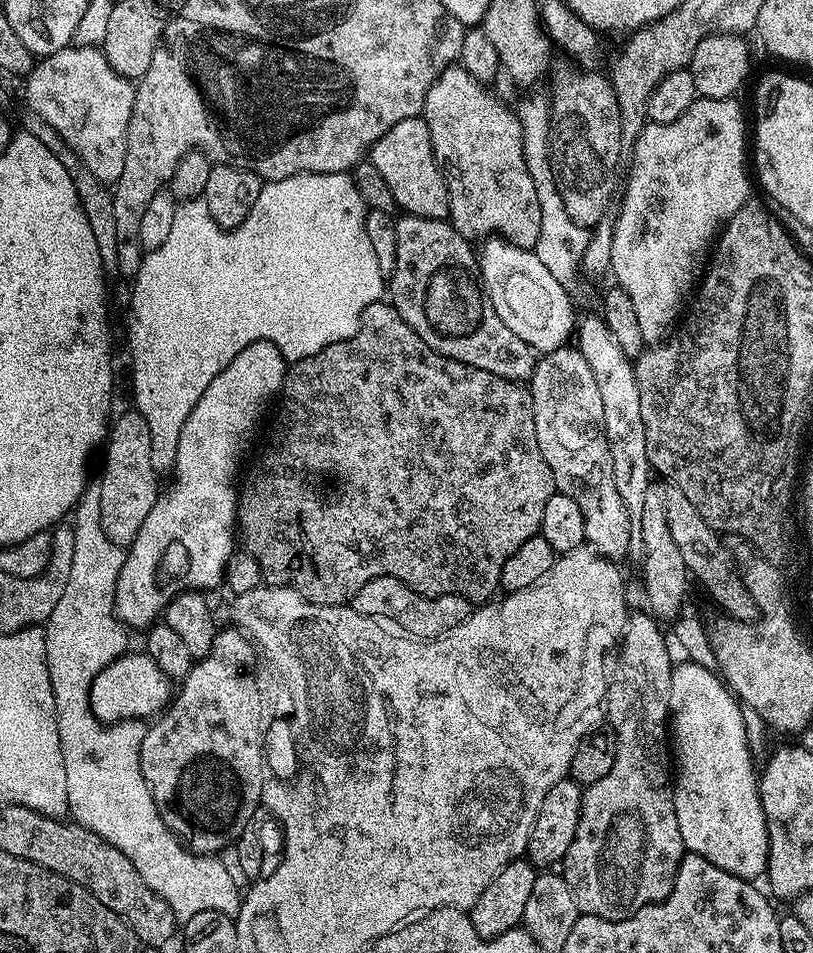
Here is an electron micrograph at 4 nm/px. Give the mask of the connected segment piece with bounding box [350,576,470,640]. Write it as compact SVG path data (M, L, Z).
M379 576L370 578L362 590L350 601L351 607L363 616L375 616L381 622L395 626L401 633L415 636L418 640L435 640L452 632L469 614L470 605L461 596L423 596L406 586L398 578Z

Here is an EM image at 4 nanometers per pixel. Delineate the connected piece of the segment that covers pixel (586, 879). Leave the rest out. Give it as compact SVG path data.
M629 615L628 622L624 626L624 634L618 645L620 652L620 665L616 668L616 676L611 677L606 697L606 724L610 729L611 735L616 742L616 753L614 754L614 766L610 766L610 774L606 778L598 778L598 782L587 785L584 788L582 798L582 810L578 818L578 830L574 830L574 842L570 842L570 850L565 854L562 861L562 875L566 883L570 886L570 894L574 894L577 913L585 916L597 916L603 920L625 920L638 910L645 908L647 904L657 904L659 900L665 900L674 886L676 871L680 865L680 860L686 855L686 849L682 842L682 830L678 830L678 818L674 810L672 801L672 789L674 787L674 776L670 771L670 713L668 703L670 702L670 678L674 663L670 655L667 654L667 642L665 640L665 629L660 629L651 615L636 616Z

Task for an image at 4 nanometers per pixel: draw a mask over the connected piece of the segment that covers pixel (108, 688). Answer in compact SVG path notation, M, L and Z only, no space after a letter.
M132 650L114 662L110 662L110 666L106 666L97 674L88 697L92 703L92 713L97 720L119 722L121 720L143 721L144 716L155 717L167 709L173 695L174 688L168 676L162 674L162 670L158 670L156 663L143 651Z

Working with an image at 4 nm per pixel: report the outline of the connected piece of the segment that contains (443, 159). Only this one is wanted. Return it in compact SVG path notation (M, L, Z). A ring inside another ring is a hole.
M453 66L446 69L440 77L433 82L430 90L426 94L424 111L422 119L430 130L430 142L436 155L436 160L440 164L440 169L444 172L444 181L448 187L448 216L450 222L469 242L475 241L475 236L479 238L503 238L508 243L518 246L519 248L535 249L538 242L538 234L542 234L542 206L538 206L538 190L534 190L534 178L530 178L530 170L526 170L526 158L522 154L522 126L519 115L512 112L491 92L489 85L485 81L474 78L462 66Z

